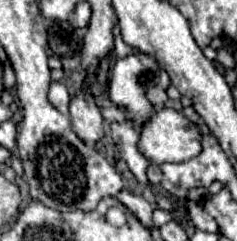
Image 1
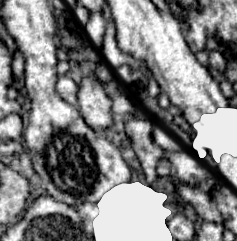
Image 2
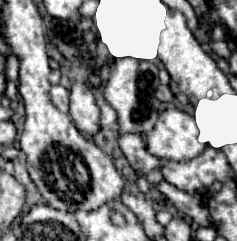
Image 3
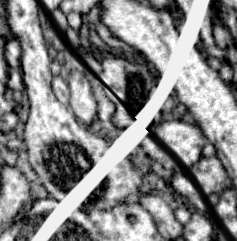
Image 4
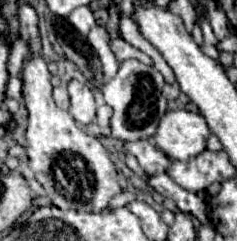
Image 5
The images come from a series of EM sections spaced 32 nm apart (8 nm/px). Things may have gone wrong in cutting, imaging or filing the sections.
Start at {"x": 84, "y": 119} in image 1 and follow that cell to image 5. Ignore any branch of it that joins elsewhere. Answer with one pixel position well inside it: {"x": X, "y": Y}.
{"x": 82, "y": 101}

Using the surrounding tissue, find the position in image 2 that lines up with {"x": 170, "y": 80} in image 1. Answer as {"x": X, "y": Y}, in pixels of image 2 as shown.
{"x": 160, "y": 90}

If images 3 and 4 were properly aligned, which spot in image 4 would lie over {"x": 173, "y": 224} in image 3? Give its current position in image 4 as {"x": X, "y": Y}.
{"x": 191, "y": 222}

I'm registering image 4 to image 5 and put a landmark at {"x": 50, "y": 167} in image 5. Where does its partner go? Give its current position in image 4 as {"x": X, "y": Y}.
{"x": 51, "y": 160}

